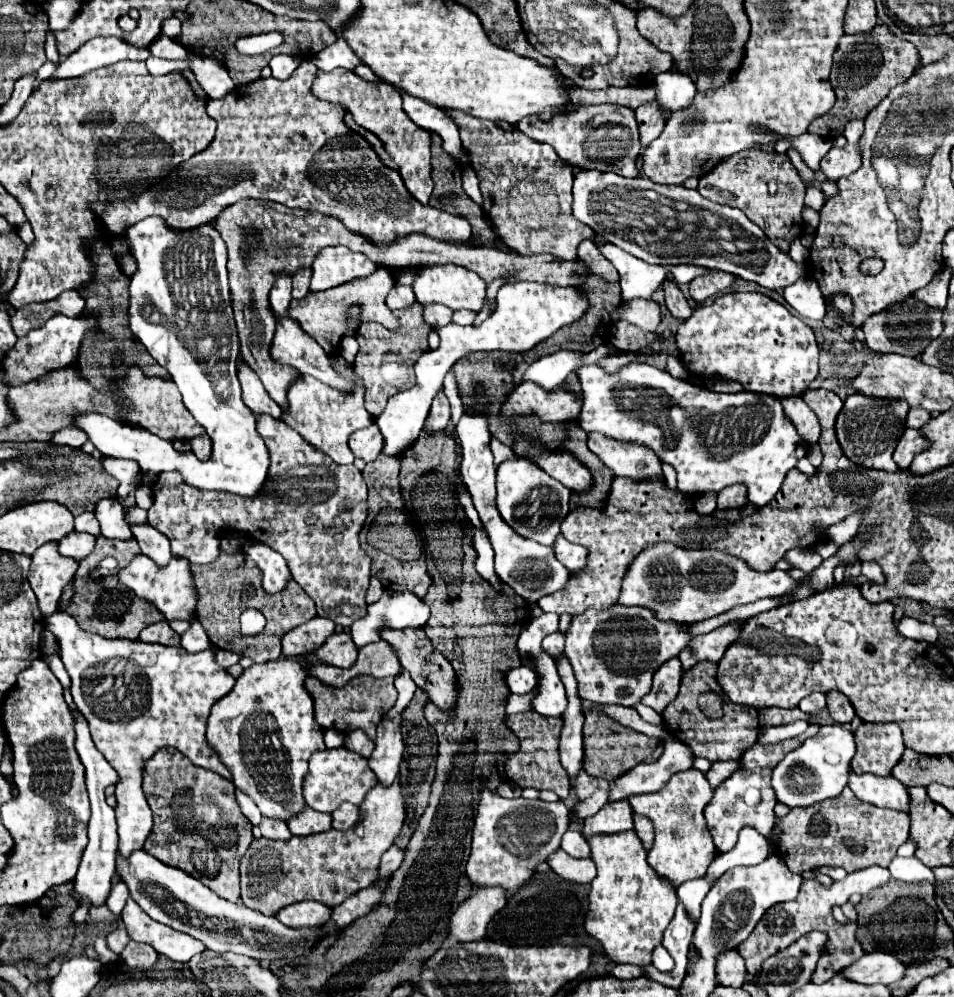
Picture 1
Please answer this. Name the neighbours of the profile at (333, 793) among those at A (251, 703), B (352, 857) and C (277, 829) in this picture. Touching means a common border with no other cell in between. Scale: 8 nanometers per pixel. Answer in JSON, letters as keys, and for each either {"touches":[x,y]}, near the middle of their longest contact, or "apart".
{"A":{"touches":[307,773]},"B":{"touches":[367,791]},"C":"apart"}

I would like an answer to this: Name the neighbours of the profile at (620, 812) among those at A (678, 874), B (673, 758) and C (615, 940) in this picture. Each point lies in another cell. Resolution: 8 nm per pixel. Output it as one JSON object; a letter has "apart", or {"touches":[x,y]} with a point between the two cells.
{"A":{"touches":[631,806]},"B":{"touches":[618,800]},"C":{"touches":[611,833]}}

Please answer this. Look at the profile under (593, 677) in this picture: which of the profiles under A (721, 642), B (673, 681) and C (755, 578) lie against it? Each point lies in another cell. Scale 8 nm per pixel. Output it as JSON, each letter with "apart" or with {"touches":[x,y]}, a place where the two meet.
{"A":{"touches":[686,646]},"B":{"touches":[654,674]},"C":{"touches":[658,615]}}

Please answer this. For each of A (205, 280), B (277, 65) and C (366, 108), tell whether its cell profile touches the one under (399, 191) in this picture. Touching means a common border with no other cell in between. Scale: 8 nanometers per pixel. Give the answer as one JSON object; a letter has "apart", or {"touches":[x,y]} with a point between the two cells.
{"A":{"touches":[166,223]},"B":{"touches":[289,75]},"C":{"touches":[409,190]}}

